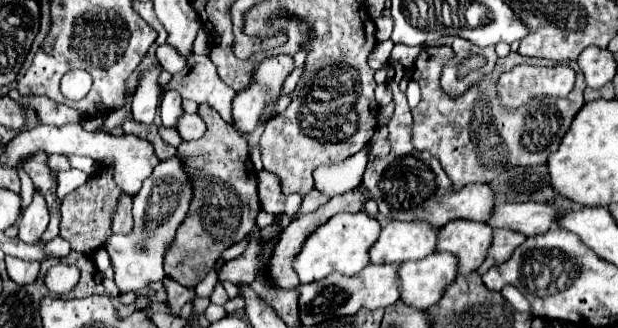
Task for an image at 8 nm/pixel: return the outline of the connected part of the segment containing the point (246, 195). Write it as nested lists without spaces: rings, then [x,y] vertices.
[[[199,105],[201,119],[207,125],[205,137],[197,141],[183,141],[177,147],[177,155],[183,161],[189,183],[193,185],[193,197],[185,221],[179,225],[177,235],[165,251],[165,275],[181,283],[183,287],[195,287],[215,265],[221,251],[239,243],[255,227],[259,211],[257,197],[257,171],[251,165],[249,153],[241,153],[243,139],[233,133],[233,127],[221,119],[221,115],[209,105]]]

